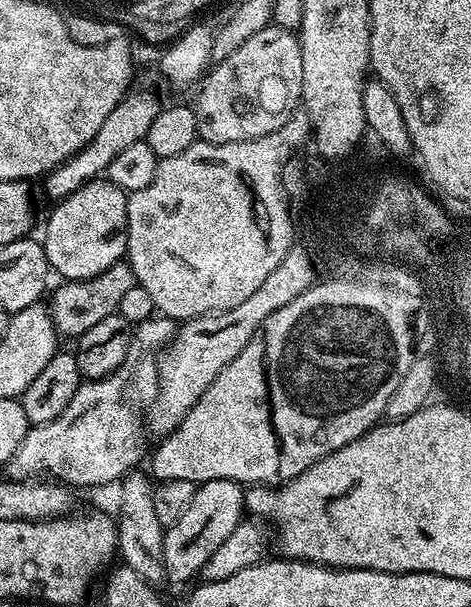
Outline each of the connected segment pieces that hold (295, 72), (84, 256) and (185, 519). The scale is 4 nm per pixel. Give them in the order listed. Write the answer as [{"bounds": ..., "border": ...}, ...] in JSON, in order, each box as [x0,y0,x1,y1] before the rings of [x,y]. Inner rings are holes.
[{"bounds":[194,23,302,143],"border":[[[270,23],[215,67],[203,77],[194,101],[199,139],[203,143],[257,140],[278,130],[301,107],[302,50],[297,33],[291,28]]]},{"bounds":[42,178,128,280],"border":[[[97,178],[86,182],[74,194],[59,201],[56,208],[48,216],[48,225],[44,228],[42,243],[46,250],[49,269],[56,272],[64,280],[89,280],[102,270],[121,263],[128,251],[128,193],[124,192],[114,182],[106,178]]]},{"bounds":[164,480,245,584],"border":[[[208,480],[197,487],[194,499],[182,514],[182,518],[178,518],[178,522],[171,524],[164,533],[164,566],[169,581],[184,584],[187,580],[195,581],[203,573],[206,562],[210,562],[210,554],[214,554],[214,550],[218,550],[218,546],[226,542],[234,526],[238,526],[238,522],[245,515],[244,492],[245,489],[234,480]]]}]

